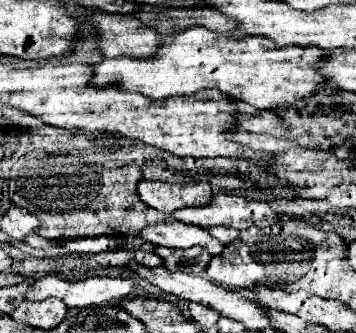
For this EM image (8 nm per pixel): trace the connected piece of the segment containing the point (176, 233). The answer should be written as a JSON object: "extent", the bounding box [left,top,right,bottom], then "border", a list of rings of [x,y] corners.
{"extent":[140,221,224,255],"border":[[[164,221],[158,225],[148,225],[142,229],[140,233],[146,241],[154,243],[154,245],[164,245],[164,247],[192,247],[192,245],[200,245],[206,247],[210,255],[220,255],[224,245],[214,239],[210,235],[210,231],[202,229],[202,227],[194,227],[188,223],[180,223],[180,221]]]}

